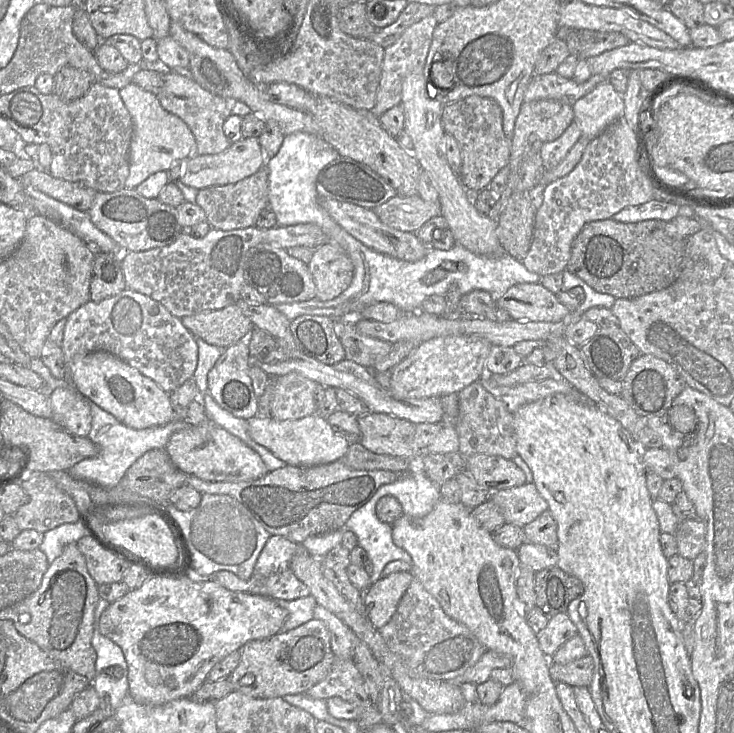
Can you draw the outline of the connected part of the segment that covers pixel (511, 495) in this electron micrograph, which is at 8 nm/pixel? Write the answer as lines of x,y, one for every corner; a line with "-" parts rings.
534,483
501,489
490,493
492,500
501,511
505,523
524,527
548,509

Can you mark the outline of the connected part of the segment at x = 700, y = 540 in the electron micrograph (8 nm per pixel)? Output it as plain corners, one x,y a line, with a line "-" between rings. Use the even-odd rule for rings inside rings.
699,518
680,522
675,536
679,555
691,561
705,550
706,525

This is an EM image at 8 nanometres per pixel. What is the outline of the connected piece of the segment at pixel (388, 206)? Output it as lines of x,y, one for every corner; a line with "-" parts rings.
419,194
396,195
373,209
380,221
399,231
416,233
429,219
441,215
440,202
426,202

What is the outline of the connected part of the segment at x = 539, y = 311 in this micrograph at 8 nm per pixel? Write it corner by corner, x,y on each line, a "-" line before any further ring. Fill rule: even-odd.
520,283
504,294
495,295
496,304
518,321
568,322
570,311
541,283

